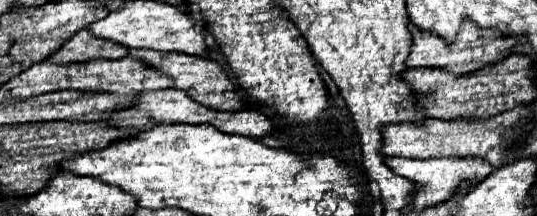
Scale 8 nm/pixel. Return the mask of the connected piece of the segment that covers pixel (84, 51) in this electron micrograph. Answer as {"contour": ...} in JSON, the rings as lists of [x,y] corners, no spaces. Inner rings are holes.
{"contour":[[[83,29],[75,33],[69,41],[65,41],[59,51],[49,55],[47,61],[55,65],[67,65],[91,59],[121,59],[125,55],[127,49],[123,45],[111,45],[109,41],[99,41],[99,37],[91,37],[91,33]]]}

